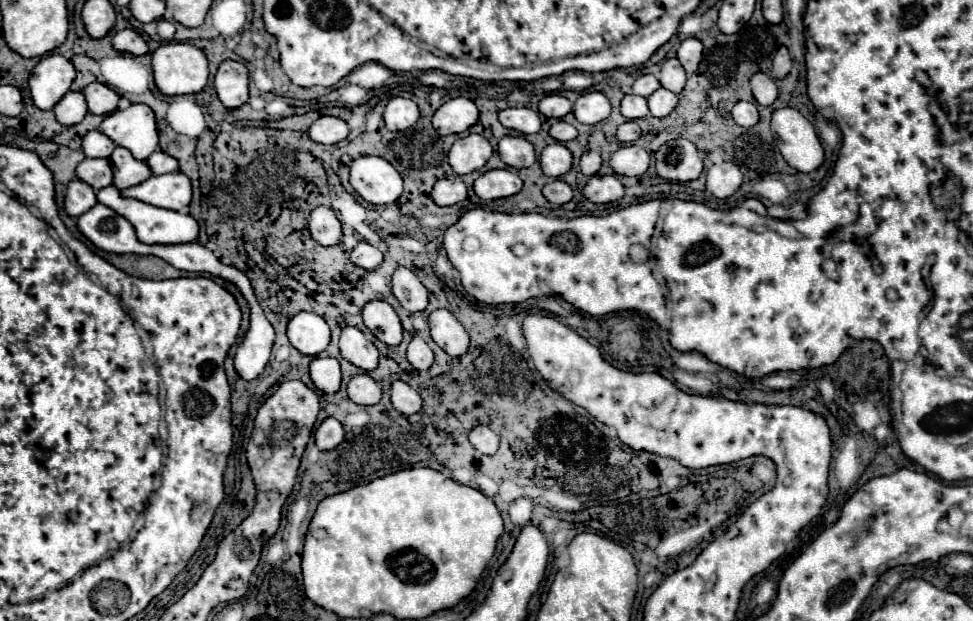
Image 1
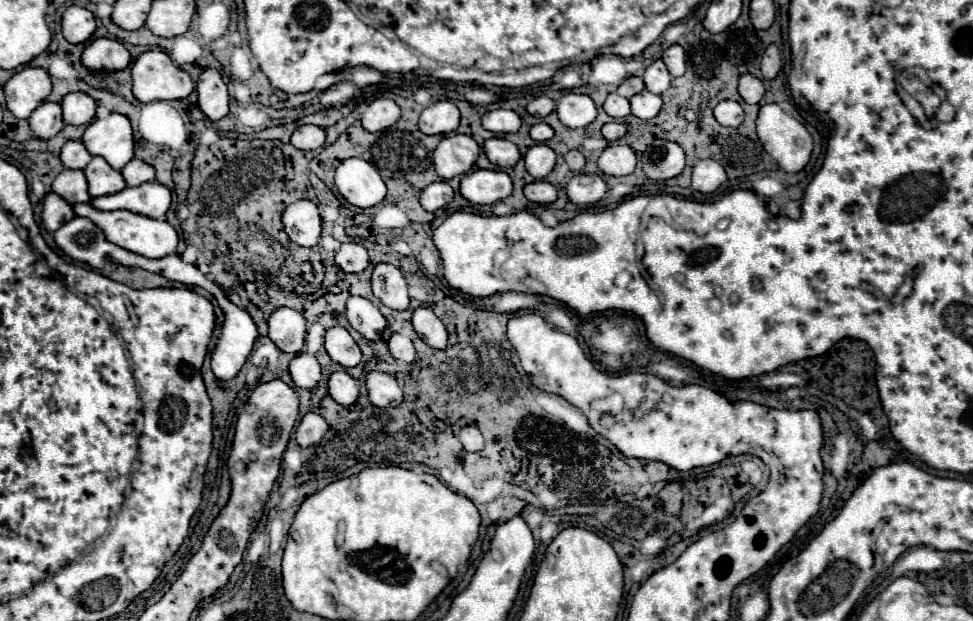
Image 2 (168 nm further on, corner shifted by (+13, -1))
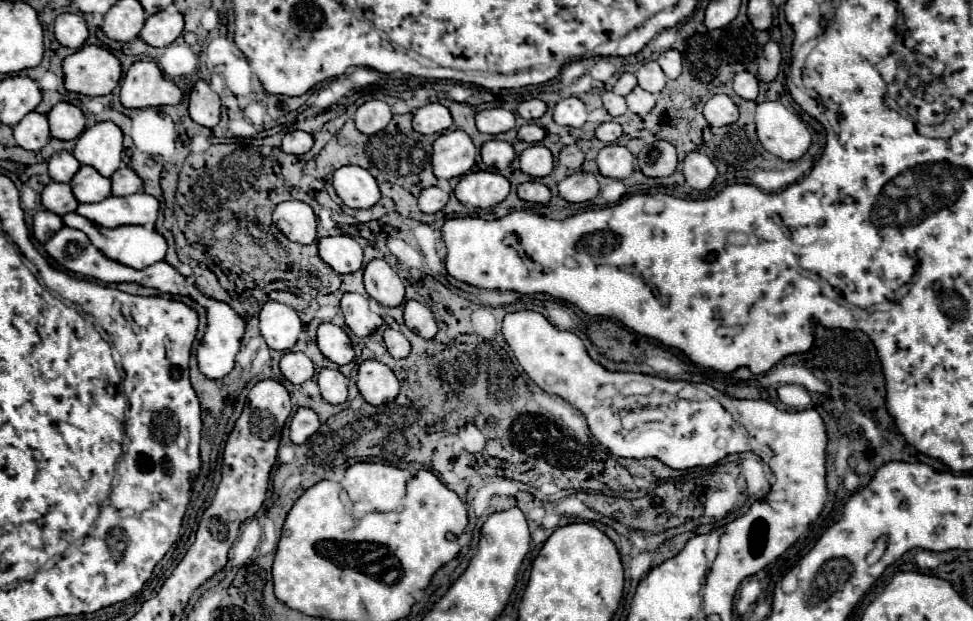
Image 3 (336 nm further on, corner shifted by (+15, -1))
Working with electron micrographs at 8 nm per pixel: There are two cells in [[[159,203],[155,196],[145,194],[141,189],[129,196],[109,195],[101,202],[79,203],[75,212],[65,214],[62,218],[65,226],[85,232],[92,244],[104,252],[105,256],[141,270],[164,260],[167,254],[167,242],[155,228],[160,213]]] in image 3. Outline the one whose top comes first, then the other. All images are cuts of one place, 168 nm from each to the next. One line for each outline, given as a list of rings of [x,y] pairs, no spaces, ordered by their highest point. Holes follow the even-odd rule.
[[[141,189],[129,196],[109,195],[101,202],[79,203],[76,211],[105,228],[121,225],[155,227],[159,203],[155,196],[145,194]]]
[[[77,211],[65,214],[62,218],[65,226],[85,232],[92,244],[104,252],[105,256],[112,257],[113,260],[120,261],[121,264],[129,265],[136,270],[147,268],[155,262],[164,260],[165,254],[167,254],[167,242],[163,234],[159,234],[155,227],[121,225],[115,228],[105,228],[105,226],[95,224],[85,216],[81,216]]]

